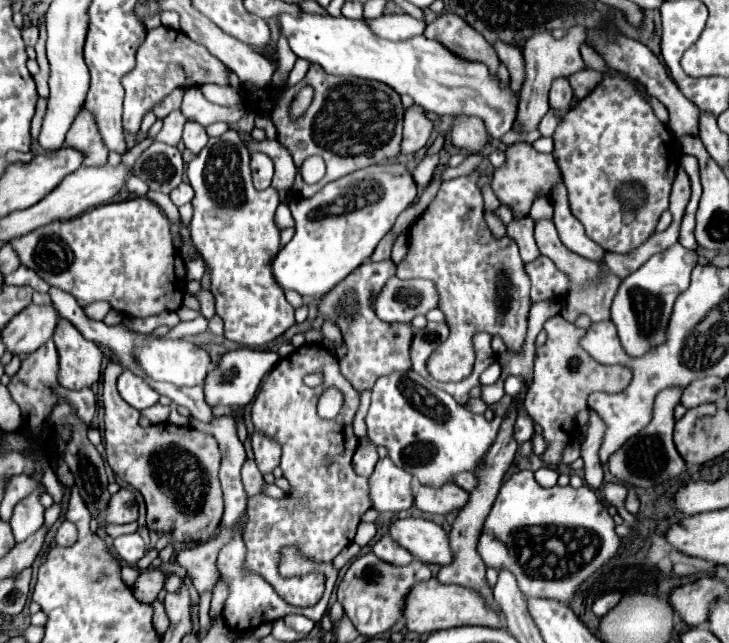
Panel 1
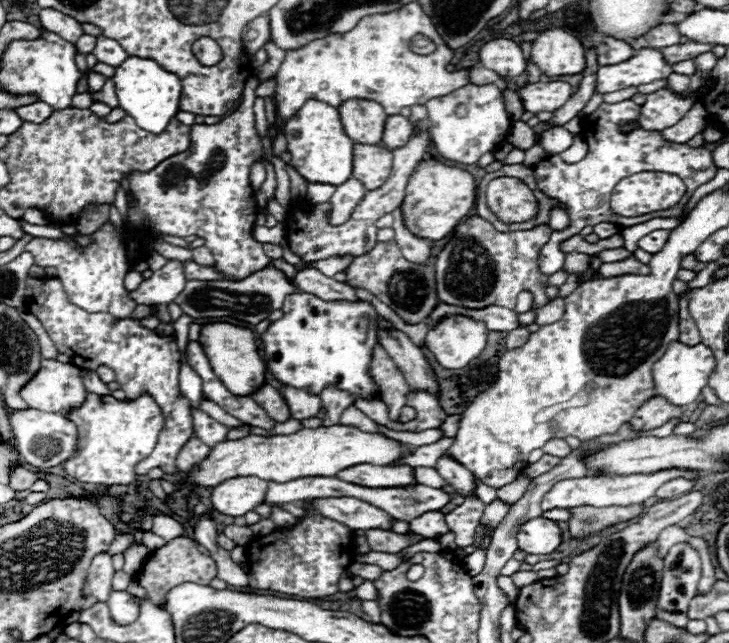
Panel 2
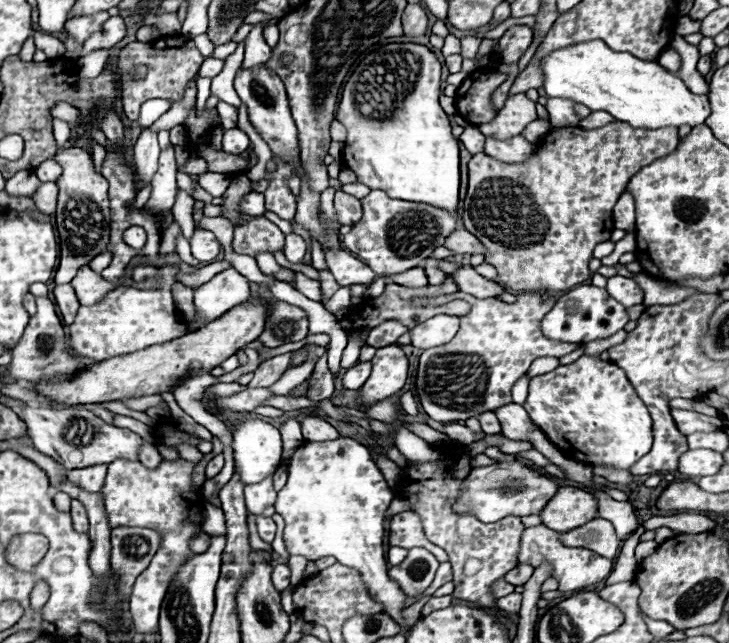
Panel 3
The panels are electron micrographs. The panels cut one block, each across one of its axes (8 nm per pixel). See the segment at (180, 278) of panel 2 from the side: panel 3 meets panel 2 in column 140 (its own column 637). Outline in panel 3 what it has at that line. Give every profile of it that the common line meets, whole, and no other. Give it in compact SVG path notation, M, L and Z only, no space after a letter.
M612 276L608 278L606 290L612 298L616 298L624 306L636 306L636 304L642 304L644 300L644 290L632 278Z

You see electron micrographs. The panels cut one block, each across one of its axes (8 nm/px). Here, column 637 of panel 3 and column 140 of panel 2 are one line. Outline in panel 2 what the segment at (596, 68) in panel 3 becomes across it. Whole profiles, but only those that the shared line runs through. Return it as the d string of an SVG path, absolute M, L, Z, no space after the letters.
M130 56L128 60L124 60L124 64L116 68L112 80L116 84L116 96L120 100L120 108L128 116L132 116L140 128L152 134L160 134L168 126L168 122L178 114L182 84L172 72L166 72L160 64L156 64L156 60Z

